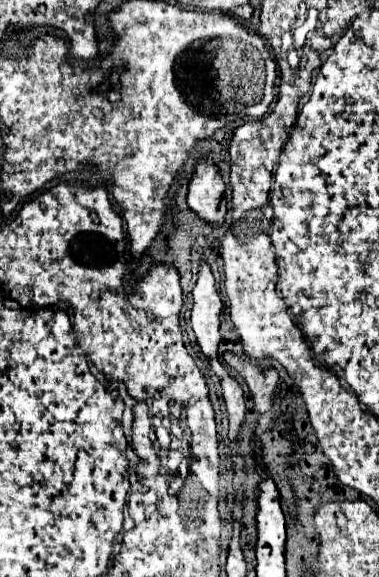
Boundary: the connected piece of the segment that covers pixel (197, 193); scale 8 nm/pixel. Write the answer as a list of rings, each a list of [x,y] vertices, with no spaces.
[[[199,160],[189,182],[187,206],[209,226],[221,226],[225,222],[225,184],[213,160]]]

